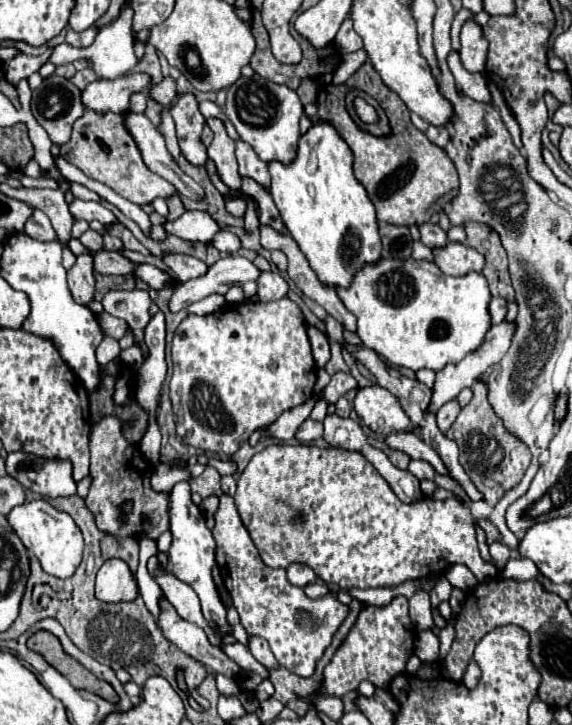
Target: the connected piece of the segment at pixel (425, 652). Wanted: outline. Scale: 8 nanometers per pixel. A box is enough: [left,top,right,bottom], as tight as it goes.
[414,630,440,662]

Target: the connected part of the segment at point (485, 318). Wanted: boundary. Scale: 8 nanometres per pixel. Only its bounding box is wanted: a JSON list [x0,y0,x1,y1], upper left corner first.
[336,258,490,372]

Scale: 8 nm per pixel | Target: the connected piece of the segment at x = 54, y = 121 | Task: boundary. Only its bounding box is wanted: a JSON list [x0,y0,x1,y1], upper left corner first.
[32,74,84,144]

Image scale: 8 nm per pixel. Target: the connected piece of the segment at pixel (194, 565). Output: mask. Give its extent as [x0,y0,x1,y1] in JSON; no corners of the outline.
[168,482,230,632]

